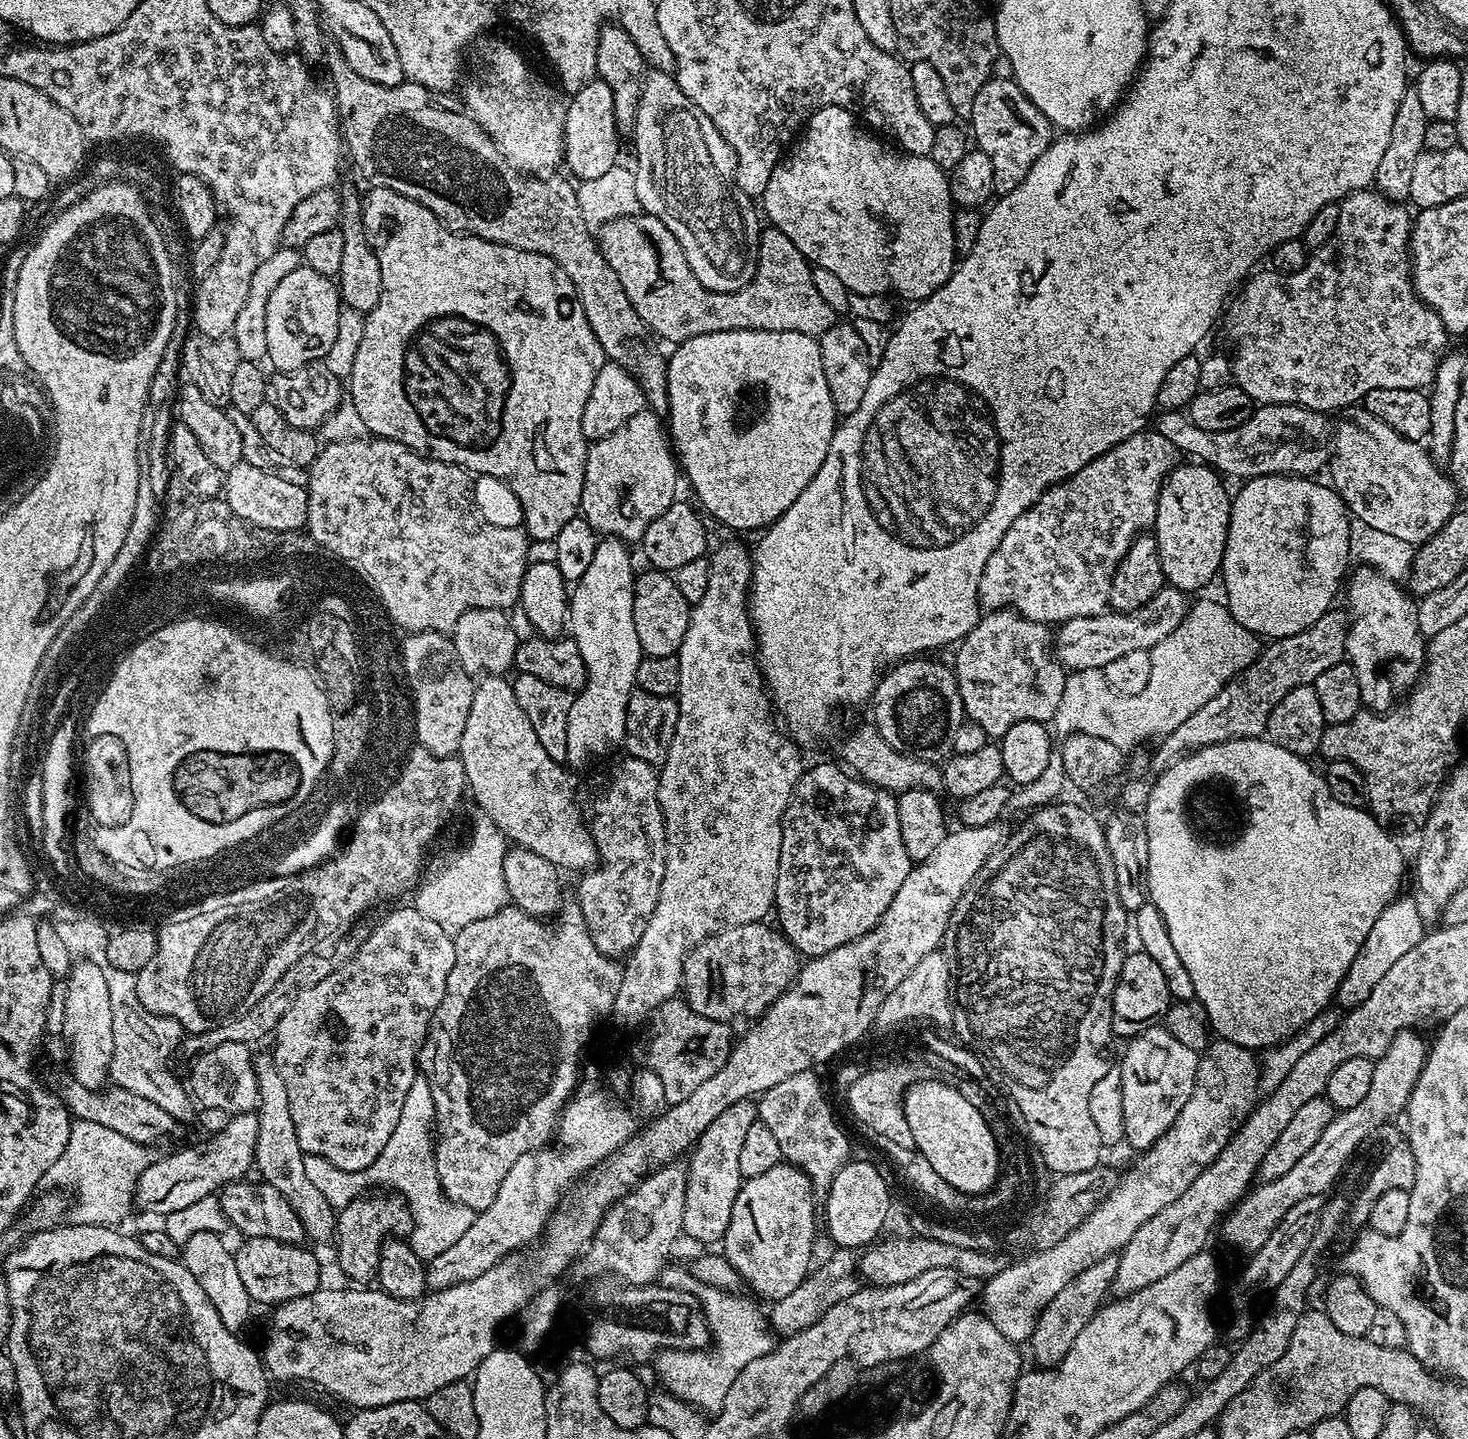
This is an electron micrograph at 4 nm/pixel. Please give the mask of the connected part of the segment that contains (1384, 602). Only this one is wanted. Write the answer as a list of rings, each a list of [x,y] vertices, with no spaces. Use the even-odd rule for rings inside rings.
[[[1367,566],[1359,571],[1346,584],[1346,608],[1350,613],[1346,660],[1354,674],[1358,674],[1361,705],[1373,713],[1383,714],[1420,679],[1426,659],[1426,637],[1418,626],[1417,601],[1401,585],[1400,589],[1391,575]]]

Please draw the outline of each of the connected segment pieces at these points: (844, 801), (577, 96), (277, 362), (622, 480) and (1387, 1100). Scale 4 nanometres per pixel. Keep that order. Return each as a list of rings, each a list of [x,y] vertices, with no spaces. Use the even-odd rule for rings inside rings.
[[[836,764],[805,767],[786,806],[784,819],[780,821],[782,846],[776,883],[775,923],[804,958],[830,954],[830,950],[838,950],[838,946],[846,946],[846,942],[854,942],[869,932],[882,914],[886,914],[886,906],[894,902],[894,894],[898,894],[914,863],[902,842],[897,797]]]
[[[594,78],[586,86],[579,88],[577,92],[571,93],[567,101],[568,109],[564,119],[564,158],[563,163],[568,164],[568,168],[573,172],[571,175],[577,181],[583,182],[590,178],[599,178],[601,174],[606,174],[606,170],[617,167],[620,156],[620,140],[622,134],[616,129],[616,119],[614,118],[614,94],[610,94],[610,86],[599,78]]]
[[[298,266],[294,270],[290,270],[290,274],[286,274],[286,278],[282,278],[282,282],[278,282],[278,286],[274,286],[274,290],[270,294],[270,298],[266,302],[266,346],[268,347],[267,363],[273,364],[273,369],[282,372],[292,372],[296,368],[301,368],[307,364],[315,364],[323,361],[324,355],[330,350],[334,338],[338,338],[338,314],[342,307],[340,299],[340,289],[329,277],[318,274],[318,270],[310,270],[307,266]]]
[[[651,410],[638,411],[625,424],[618,426],[614,434],[589,443],[579,515],[590,522],[590,526],[601,537],[625,542],[643,541],[646,526],[650,526],[650,522],[658,518],[658,514],[666,514],[670,505],[677,503],[676,472],[678,476],[678,461],[666,437],[661,417]]]
[[[1416,1030],[1397,1033],[1384,1055],[1375,1059],[1373,1081],[1370,1082],[1366,1098],[1362,1098],[1357,1106],[1337,1111],[1317,1143],[1297,1161],[1297,1165],[1289,1173],[1282,1174],[1281,1178],[1272,1182],[1259,1183],[1229,1211],[1220,1226],[1220,1234],[1223,1234],[1228,1243],[1246,1250],[1245,1252],[1259,1249],[1290,1207],[1296,1206],[1304,1198],[1329,1193],[1356,1147],[1366,1141],[1376,1128],[1382,1127],[1407,1109],[1410,1094],[1422,1074],[1430,1047],[1429,1041],[1424,1041],[1418,1033],[1420,1032]]]

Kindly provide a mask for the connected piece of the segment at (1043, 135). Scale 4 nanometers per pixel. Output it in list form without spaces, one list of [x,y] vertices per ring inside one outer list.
[[[987,80],[974,94],[974,106],[970,117],[970,136],[975,147],[990,158],[994,165],[994,193],[1003,194],[1014,190],[1030,174],[1030,166],[1038,162],[1040,155],[1048,149],[1054,139],[1054,129],[1047,118],[1026,98],[1015,80]]]

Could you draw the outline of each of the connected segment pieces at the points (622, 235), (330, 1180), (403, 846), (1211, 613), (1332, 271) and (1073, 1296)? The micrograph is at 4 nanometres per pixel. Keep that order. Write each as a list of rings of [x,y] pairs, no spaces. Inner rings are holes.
[[[637,214],[599,225],[598,243],[606,262],[610,262],[611,268],[618,274],[618,282],[622,282],[622,290],[626,290],[626,298],[630,298],[634,310],[638,310],[655,335],[657,332],[672,346],[698,338],[698,334],[718,334],[726,330],[797,332],[818,338],[838,320],[838,312],[826,304],[814,286],[810,261],[800,253],[798,246],[794,246],[794,242],[790,242],[790,238],[786,238],[786,234],[782,234],[782,230],[771,226],[760,233],[754,278],[750,278],[742,290],[733,292],[715,292],[704,288],[702,282],[694,278],[694,270],[690,270],[690,262],[686,262],[686,254],[678,238],[674,238],[664,223],[653,216]]]
[[[418,1078],[406,1090],[406,1103],[402,1106],[402,1115],[398,1118],[398,1126],[394,1126],[394,1134],[390,1134],[390,1142],[378,1154],[378,1158],[366,1170],[351,1172],[350,1170],[338,1170],[326,1158],[305,1155],[304,1165],[306,1175],[322,1194],[326,1194],[326,1202],[330,1202],[333,1209],[339,1210],[348,1207],[353,1200],[357,1199],[367,1188],[375,1184],[385,1184],[396,1192],[404,1195],[403,1203],[407,1211],[416,1219],[416,1229],[410,1235],[410,1243],[414,1254],[422,1261],[430,1261],[438,1258],[442,1250],[454,1246],[470,1226],[474,1226],[474,1218],[477,1212],[473,1208],[462,1206],[458,1202],[449,1200],[442,1190],[438,1178],[438,1166],[436,1154],[431,1147],[430,1141],[434,1136],[436,1123],[436,1111],[434,1110],[434,1098],[430,1094],[430,1082]],[[428,1144],[428,1148],[426,1147]],[[412,1211],[412,1212],[411,1212]]]
[[[413,747],[410,755],[401,765],[398,777],[396,777],[388,789],[381,792],[381,794],[377,796],[375,800],[371,801],[371,803],[365,807],[364,811],[356,817],[350,828],[350,832],[353,832],[353,834],[348,840],[348,845],[346,845],[346,840],[343,847],[331,858],[325,860],[323,864],[318,864],[314,868],[307,868],[306,871],[294,874],[293,877],[276,878],[272,876],[269,881],[256,885],[254,888],[248,888],[247,891],[243,891],[240,897],[230,898],[227,901],[221,899],[208,900],[204,902],[201,907],[189,909],[186,912],[182,912],[179,916],[176,916],[175,919],[164,928],[163,935],[160,937],[160,946],[154,954],[154,958],[150,958],[150,962],[146,962],[146,966],[142,966],[142,970],[135,973],[136,996],[140,999],[141,1006],[143,1006],[147,1012],[152,1012],[155,1016],[169,1016],[170,1018],[174,1018],[183,1026],[185,1033],[188,1034],[210,1030],[225,1020],[239,1015],[240,1012],[248,1010],[250,1006],[254,1006],[254,1004],[274,986],[274,982],[278,982],[278,980],[282,978],[282,974],[285,974],[286,970],[289,970],[294,962],[298,962],[298,958],[306,954],[312,946],[317,945],[317,943],[321,942],[324,938],[330,938],[331,936],[339,937],[341,934],[347,933],[349,929],[361,919],[359,916],[362,915],[363,912],[370,911],[375,904],[380,904],[383,900],[392,900],[395,896],[402,895],[408,887],[411,889],[413,885],[421,879],[420,867],[424,864],[424,855],[427,854],[428,847],[435,842],[436,835],[440,832],[440,827],[447,822],[448,815],[455,810],[456,803],[458,803],[463,796],[466,796],[466,781],[464,779],[464,767],[462,766],[459,755],[435,756],[422,747]]]
[[[1200,600],[1197,604],[1195,601],[1179,626],[1166,634],[1162,642],[1154,645],[1150,650],[1150,680],[1142,690],[1138,690],[1138,694],[1114,692],[1101,669],[1069,671],[1064,677],[1062,702],[1054,717],[1054,728],[1055,724],[1057,728],[1055,731],[1060,731],[1061,737],[1070,736],[1074,732],[1092,734],[1094,738],[1106,738],[1114,742],[1114,746],[1122,750],[1132,750],[1143,745],[1140,744],[1143,740],[1155,741],[1180,726],[1190,714],[1209,702],[1237,673],[1251,664],[1262,651],[1262,644],[1256,633],[1246,630],[1246,626],[1239,624],[1227,607],[1217,600]]]
[[[1361,190],[1351,192],[1339,201],[1340,217],[1338,226],[1334,226],[1334,234],[1321,248],[1315,249],[1309,255],[1306,266],[1289,276],[1283,276],[1281,272],[1256,270],[1243,281],[1242,287],[1231,297],[1226,311],[1222,316],[1224,332],[1232,343],[1230,351],[1230,376],[1235,387],[1241,388],[1245,394],[1257,405],[1261,404],[1301,404],[1303,408],[1309,408],[1315,412],[1325,414],[1335,413],[1341,407],[1340,404],[1340,380],[1372,380],[1368,382],[1394,382],[1398,388],[1427,389],[1436,379],[1436,368],[1440,365],[1440,357],[1445,355],[1449,347],[1450,333],[1444,329],[1442,318],[1427,302],[1416,292],[1412,285],[1412,261],[1410,259],[1410,241],[1412,238],[1413,213],[1404,209],[1405,205],[1398,200],[1386,198],[1375,190]]]
[[[1119,1255],[1107,1256],[1094,1266],[1086,1266],[1082,1274],[1070,1278],[1054,1298],[1050,1298],[1050,1306],[1042,1310],[1042,1314],[1036,1319],[1036,1325],[1032,1331],[1030,1347],[1032,1347],[1032,1356],[1035,1362],[1041,1368],[1055,1368],[1070,1354],[1070,1346],[1074,1346],[1074,1338],[1082,1334],[1082,1326],[1094,1318],[1096,1311],[1105,1303],[1107,1292],[1113,1291],[1112,1283],[1118,1274]]]

